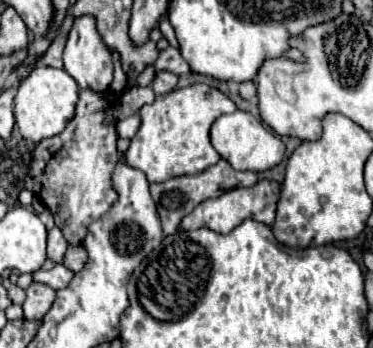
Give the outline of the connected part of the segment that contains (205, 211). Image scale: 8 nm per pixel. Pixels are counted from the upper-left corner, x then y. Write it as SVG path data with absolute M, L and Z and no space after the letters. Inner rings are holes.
M259 181L257 185L253 187L241 187L241 189L231 189L227 193L223 193L221 197L217 199L207 199L203 203L199 203L193 213L189 213L187 217L183 217L183 221L179 223L179 231L195 231L195 229L201 229L207 225L207 229L219 233L219 235L225 235L229 233L231 229L235 229L243 219L255 219L255 221L261 221L265 225L273 225L275 217L273 217L273 205L277 205L277 195L279 195L279 183L275 181ZM273 191L275 191L275 203L273 203Z

